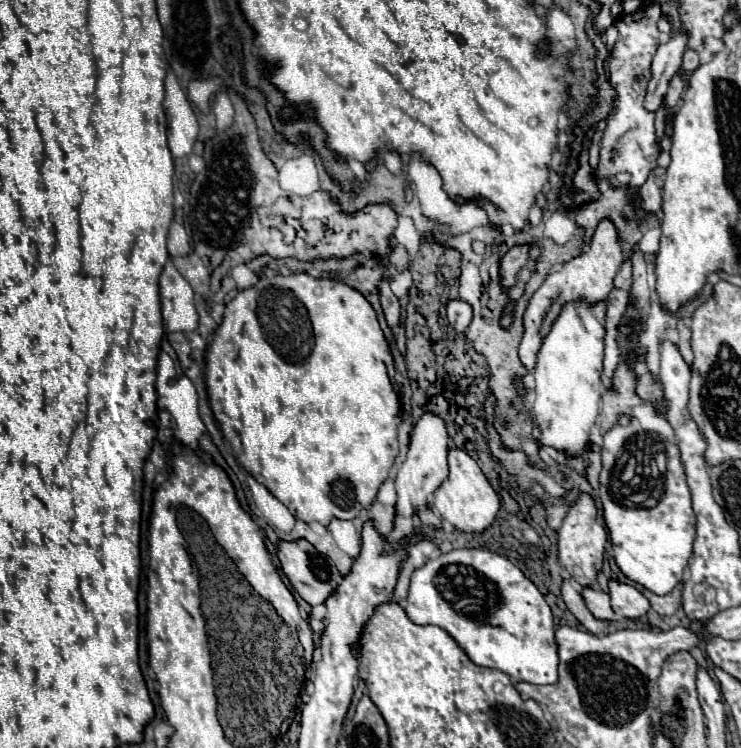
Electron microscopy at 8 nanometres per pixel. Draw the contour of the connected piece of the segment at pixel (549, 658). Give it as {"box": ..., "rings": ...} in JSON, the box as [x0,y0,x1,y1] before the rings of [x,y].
{"box":[406,550,558,686],"rings":[[[452,550],[428,560],[426,566],[412,574],[406,598],[406,614],[418,624],[434,624],[446,630],[466,656],[488,668],[498,668],[514,682],[528,682],[536,686],[558,682],[558,644],[554,638],[554,618],[540,590],[504,556],[488,550]]]}

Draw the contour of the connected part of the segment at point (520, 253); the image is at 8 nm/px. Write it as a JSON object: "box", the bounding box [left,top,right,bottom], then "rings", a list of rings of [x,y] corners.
{"box":[502,248,530,288],"rings":[[[510,248],[508,254],[502,258],[502,284],[506,288],[514,288],[518,284],[518,274],[526,268],[530,260],[530,248]]]}

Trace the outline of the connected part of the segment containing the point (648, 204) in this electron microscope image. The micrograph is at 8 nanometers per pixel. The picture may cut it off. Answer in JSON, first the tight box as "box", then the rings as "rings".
{"box":[640,178,662,212],"rings":[[[652,178],[646,180],[646,184],[640,188],[640,194],[642,194],[642,208],[644,208],[646,212],[658,212],[658,210],[660,210],[662,198],[660,198],[660,190],[658,190],[658,186],[654,184]]]}

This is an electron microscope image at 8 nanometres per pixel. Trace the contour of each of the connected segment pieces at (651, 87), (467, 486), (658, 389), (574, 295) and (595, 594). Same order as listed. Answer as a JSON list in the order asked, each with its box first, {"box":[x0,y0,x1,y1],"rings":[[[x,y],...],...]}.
[{"box":[646,32,688,112],"rings":[[[678,32],[670,34],[666,42],[662,42],[656,50],[654,62],[652,62],[652,80],[648,84],[648,94],[646,94],[646,108],[656,112],[666,96],[670,78],[678,72],[682,64],[682,56],[686,52],[688,44],[688,32]]]},{"box":[434,448,500,534],"rings":[[[452,448],[448,452],[448,466],[450,466],[448,478],[442,482],[442,488],[434,492],[434,508],[438,510],[440,518],[450,522],[460,532],[468,532],[468,534],[484,532],[494,522],[500,510],[498,494],[490,486],[490,482],[484,478],[480,466],[466,452]]]},{"box":[638,374,664,404],"rings":[[[650,374],[638,378],[638,396],[642,396],[642,400],[650,402],[650,404],[658,404],[664,402],[662,396],[662,386],[658,382],[654,382],[654,378]]]},{"box":[518,220,624,372],"rings":[[[602,220],[594,232],[594,238],[590,242],[590,252],[584,252],[576,258],[572,258],[570,262],[562,264],[560,270],[552,272],[544,284],[536,290],[536,294],[530,298],[522,324],[524,324],[524,336],[520,340],[518,346],[518,356],[520,362],[524,364],[524,368],[528,372],[532,372],[534,364],[536,364],[536,354],[540,350],[540,344],[544,340],[544,336],[550,332],[550,326],[554,324],[554,320],[558,318],[558,314],[562,312],[562,306],[568,302],[586,302],[586,304],[596,304],[608,298],[610,290],[612,290],[612,280],[620,268],[620,264],[624,262],[624,254],[622,248],[618,244],[618,236],[616,236],[616,228],[610,220]]]},{"box":[584,588,614,620],"rings":[[[584,588],[584,602],[588,610],[594,614],[598,620],[614,620],[614,610],[610,606],[610,596],[604,594],[598,588]]]}]

